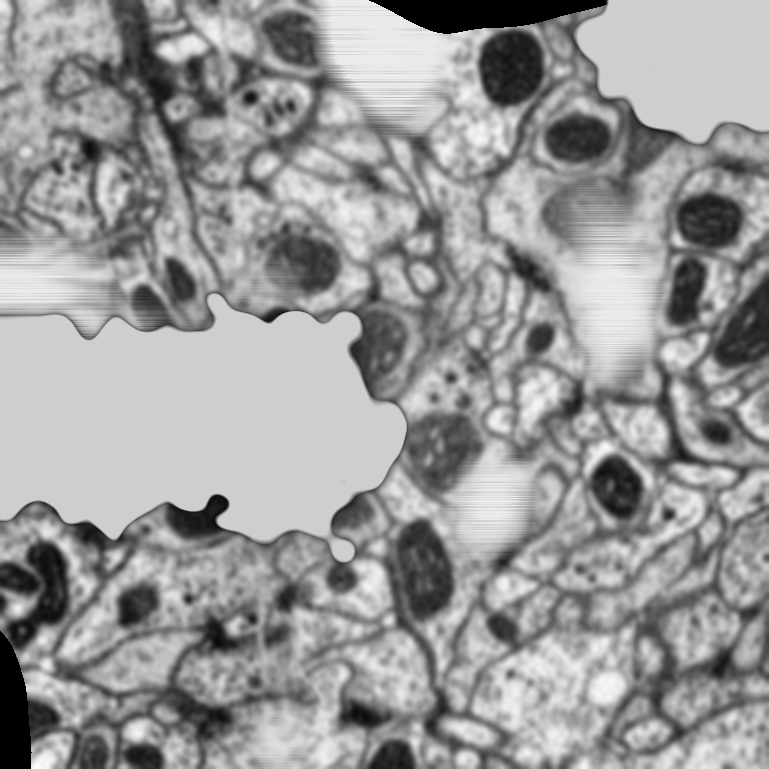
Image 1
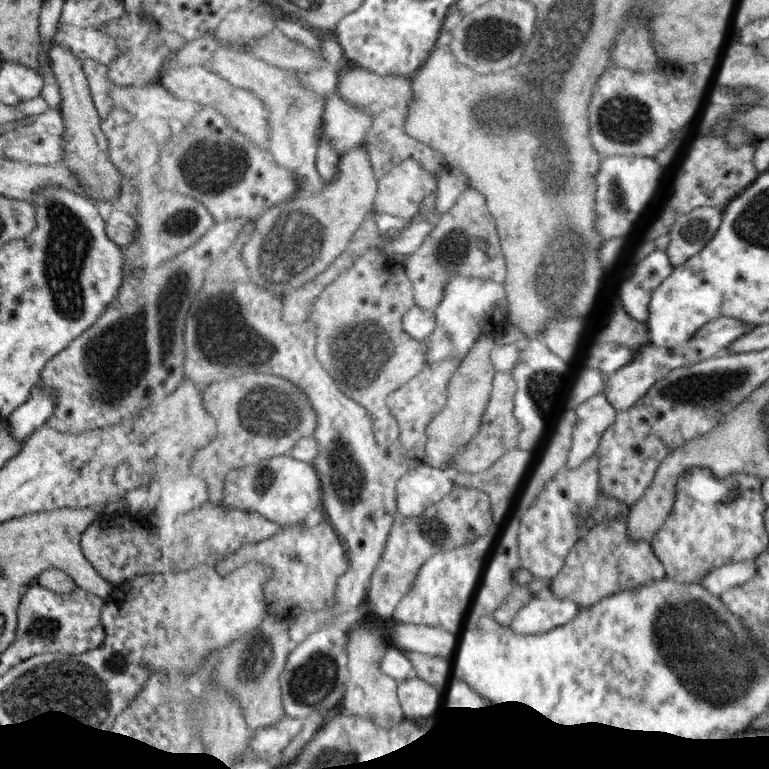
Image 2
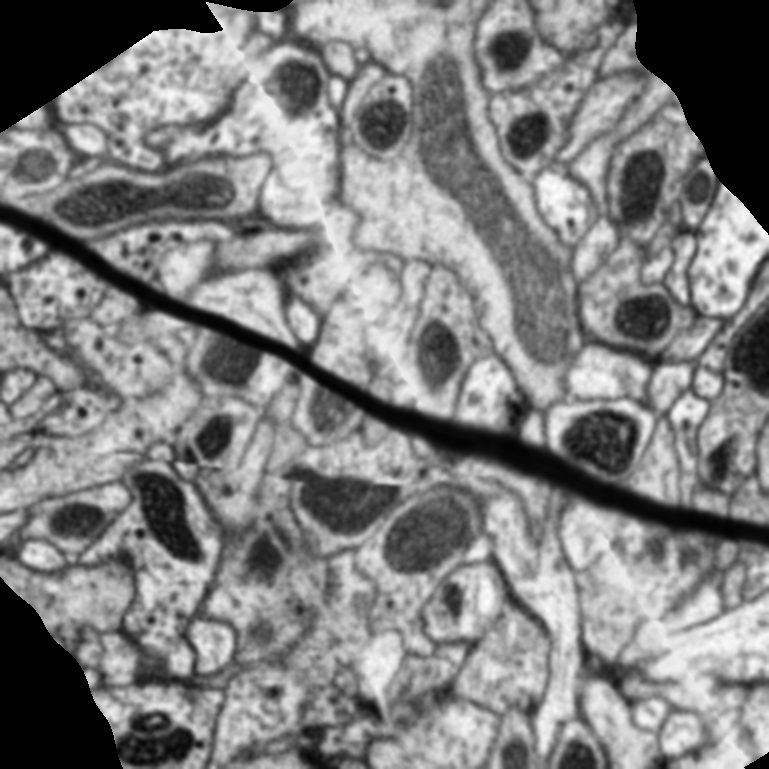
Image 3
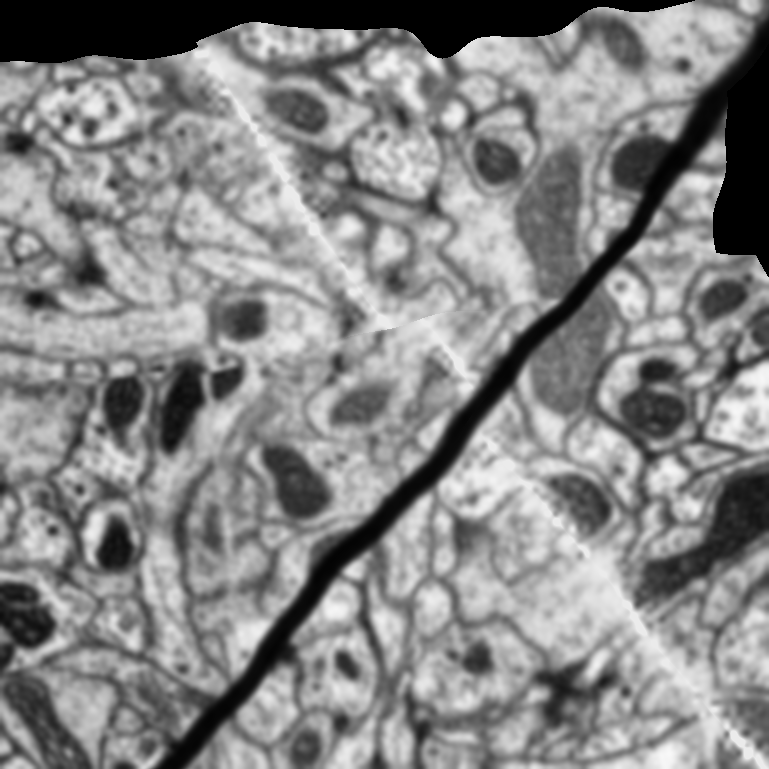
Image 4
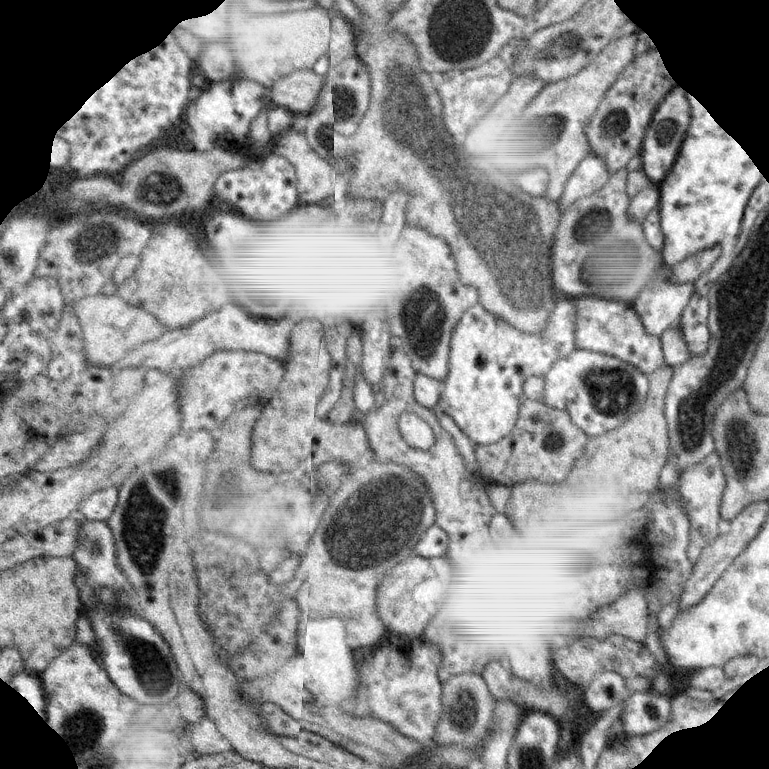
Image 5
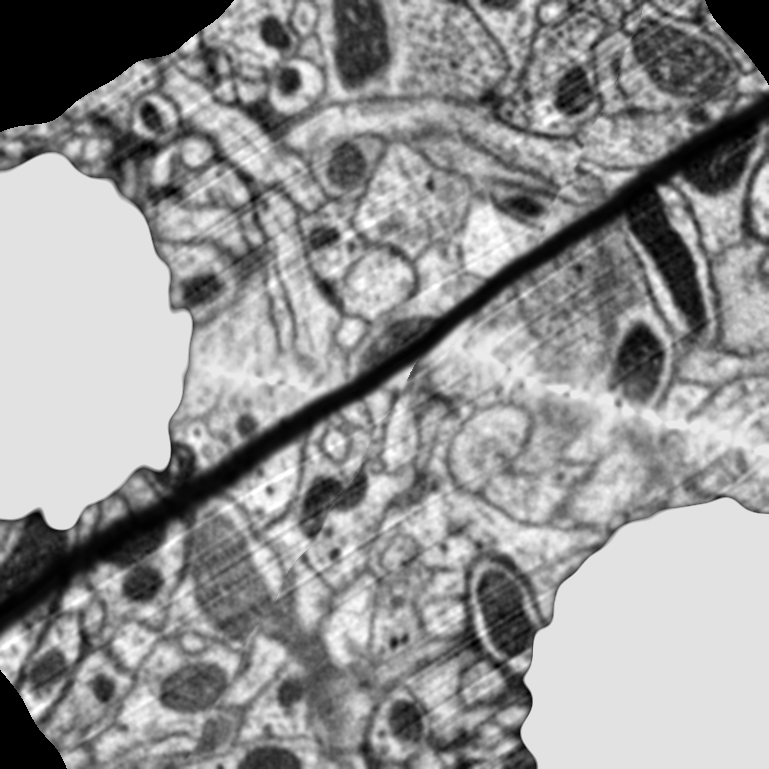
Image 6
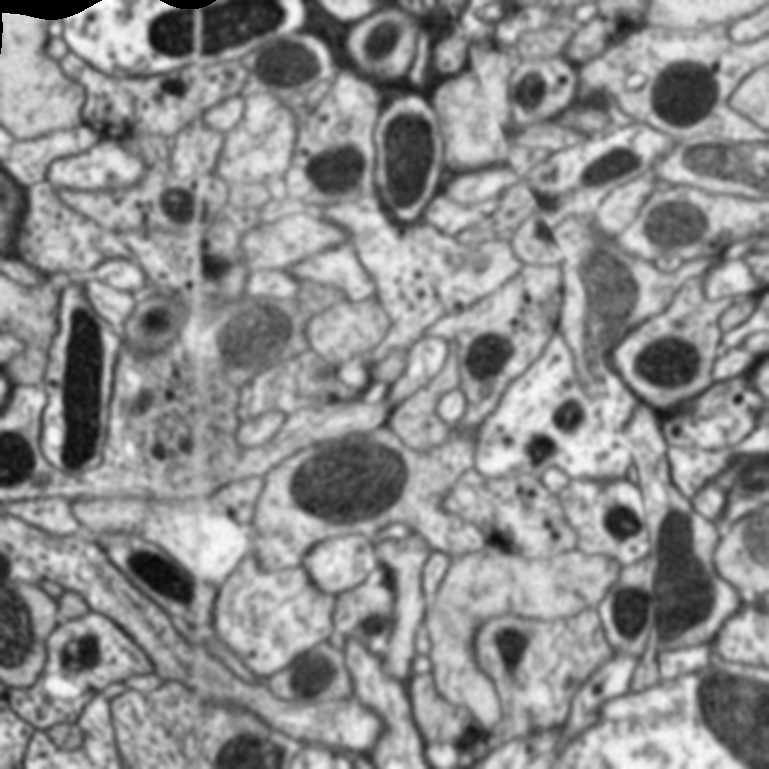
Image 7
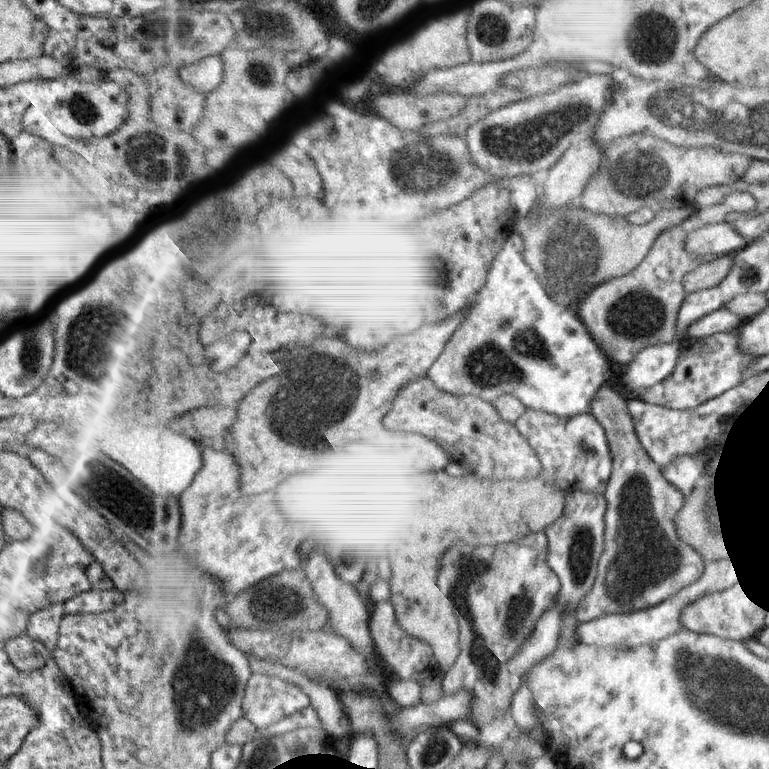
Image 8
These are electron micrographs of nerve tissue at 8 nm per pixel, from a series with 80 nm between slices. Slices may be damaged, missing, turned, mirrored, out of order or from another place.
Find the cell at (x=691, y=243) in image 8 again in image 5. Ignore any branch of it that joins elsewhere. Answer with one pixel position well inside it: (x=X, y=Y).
(x=593, y=173)

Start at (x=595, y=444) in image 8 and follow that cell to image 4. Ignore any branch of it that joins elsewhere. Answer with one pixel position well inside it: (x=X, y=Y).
(x=571, y=508)

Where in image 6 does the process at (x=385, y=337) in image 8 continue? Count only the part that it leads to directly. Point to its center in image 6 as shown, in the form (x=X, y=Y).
(x=314, y=313)

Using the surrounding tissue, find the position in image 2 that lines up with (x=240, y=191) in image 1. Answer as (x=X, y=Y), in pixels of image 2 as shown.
(x=146, y=89)

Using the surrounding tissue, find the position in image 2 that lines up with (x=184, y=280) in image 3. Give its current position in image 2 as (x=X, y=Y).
(x=241, y=52)

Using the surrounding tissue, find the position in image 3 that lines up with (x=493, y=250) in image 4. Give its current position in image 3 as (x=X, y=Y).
(x=416, y=206)

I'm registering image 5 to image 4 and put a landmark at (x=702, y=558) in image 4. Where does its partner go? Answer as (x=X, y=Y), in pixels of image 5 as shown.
(x=723, y=367)

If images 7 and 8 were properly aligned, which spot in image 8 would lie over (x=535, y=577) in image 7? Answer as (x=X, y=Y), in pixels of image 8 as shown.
(x=484, y=498)

